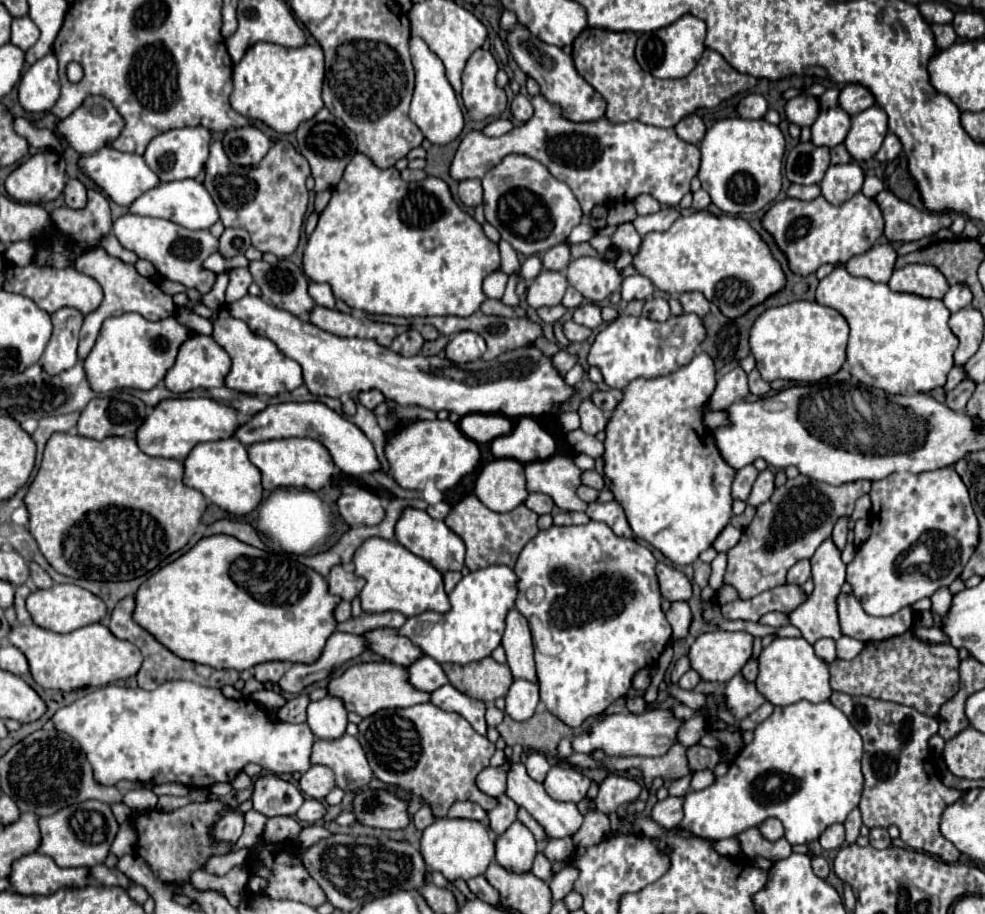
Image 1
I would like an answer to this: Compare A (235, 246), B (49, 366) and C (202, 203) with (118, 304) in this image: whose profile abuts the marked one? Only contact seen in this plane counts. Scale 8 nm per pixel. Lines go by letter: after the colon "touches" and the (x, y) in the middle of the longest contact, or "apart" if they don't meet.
A: apart
B: touches (78, 338)
C: apart

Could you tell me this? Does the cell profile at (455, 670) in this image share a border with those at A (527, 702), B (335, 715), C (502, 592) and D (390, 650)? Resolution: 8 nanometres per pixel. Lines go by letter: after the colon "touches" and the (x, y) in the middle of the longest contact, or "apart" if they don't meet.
A: touches (508, 688)
B: apart
C: touches (466, 663)
D: apart

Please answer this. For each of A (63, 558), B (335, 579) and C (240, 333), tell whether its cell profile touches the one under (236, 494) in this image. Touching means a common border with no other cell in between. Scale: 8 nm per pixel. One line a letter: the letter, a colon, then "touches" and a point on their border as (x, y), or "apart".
A: touches (190, 486)
B: apart
C: apart

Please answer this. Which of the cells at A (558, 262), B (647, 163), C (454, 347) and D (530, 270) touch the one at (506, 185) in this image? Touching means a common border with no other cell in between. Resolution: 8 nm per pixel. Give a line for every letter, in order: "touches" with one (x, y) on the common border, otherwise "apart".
A: touches (552, 247)
B: touches (547, 170)
C: apart
D: touches (531, 255)

